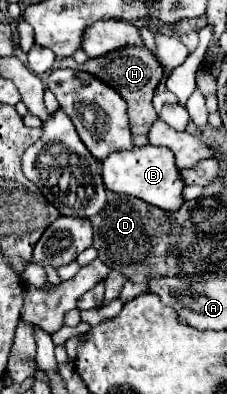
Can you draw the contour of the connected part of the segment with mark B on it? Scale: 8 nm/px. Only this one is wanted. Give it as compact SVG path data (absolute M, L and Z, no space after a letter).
M147 145L147 147L135 147L131 151L111 153L105 161L101 161L101 169L103 169L103 173L101 173L103 183L113 193L139 197L145 203L165 209L169 213L175 213L185 203L185 197L183 197L185 185L181 181L181 175L179 175L171 149Z

